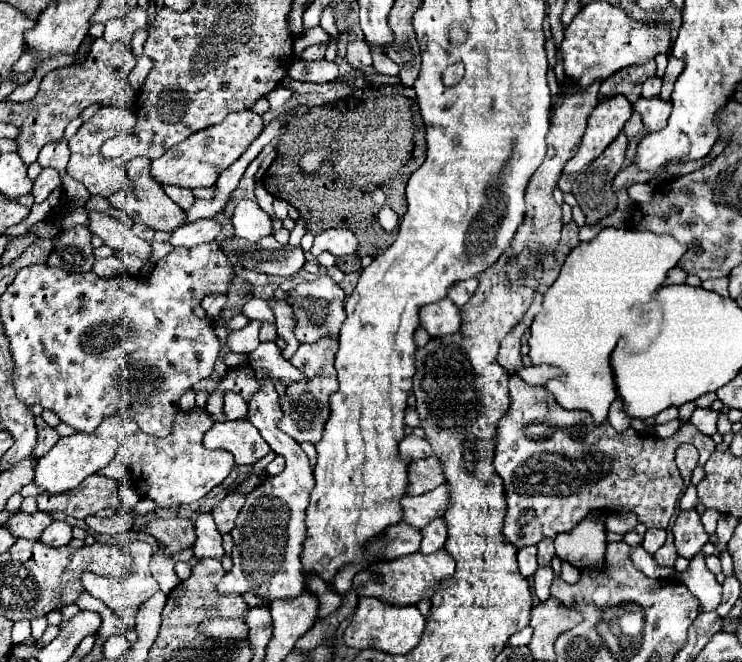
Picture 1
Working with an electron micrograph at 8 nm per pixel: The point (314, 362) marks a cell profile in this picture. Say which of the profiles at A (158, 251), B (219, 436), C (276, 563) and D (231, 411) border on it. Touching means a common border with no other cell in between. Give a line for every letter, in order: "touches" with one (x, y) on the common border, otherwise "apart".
A: apart
B: apart
C: touches (281, 429)
D: apart

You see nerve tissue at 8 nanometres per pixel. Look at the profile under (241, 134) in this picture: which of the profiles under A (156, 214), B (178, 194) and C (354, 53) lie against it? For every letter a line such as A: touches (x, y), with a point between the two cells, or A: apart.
A: touches (154, 178)
B: touches (176, 186)
C: apart

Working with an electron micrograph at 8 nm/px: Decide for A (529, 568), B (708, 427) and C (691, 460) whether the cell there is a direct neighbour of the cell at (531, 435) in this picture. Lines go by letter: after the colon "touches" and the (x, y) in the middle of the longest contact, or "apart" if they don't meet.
A: touches (526, 545)
B: touches (699, 430)
C: touches (679, 446)

